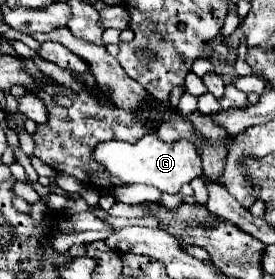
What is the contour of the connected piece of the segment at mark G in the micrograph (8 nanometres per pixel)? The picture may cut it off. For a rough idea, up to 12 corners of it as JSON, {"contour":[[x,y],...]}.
{"contour":[[106,141],[92,157],[122,183],[178,193],[202,175],[190,141]]}

